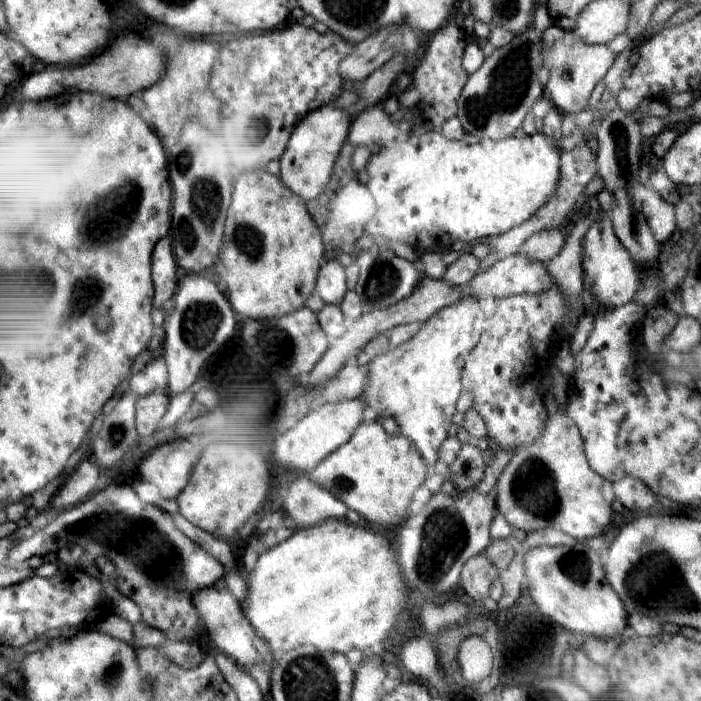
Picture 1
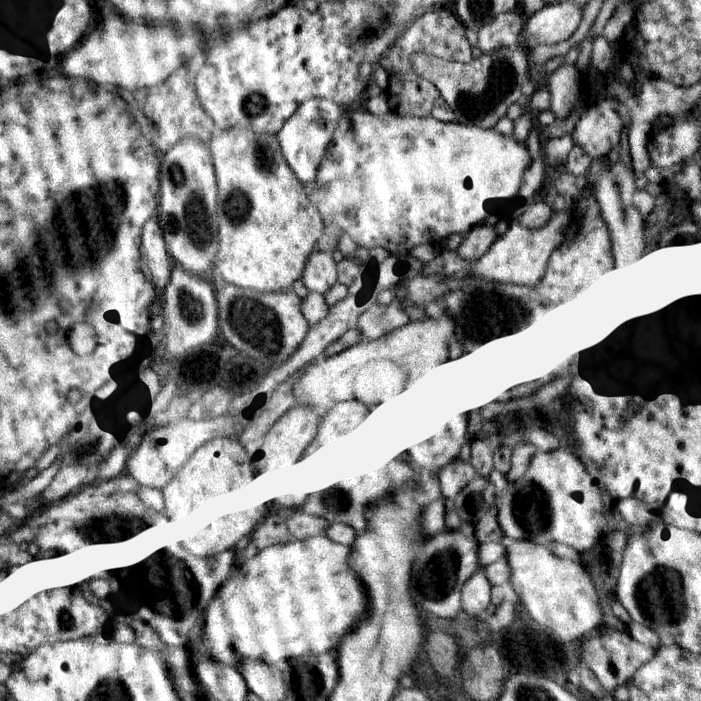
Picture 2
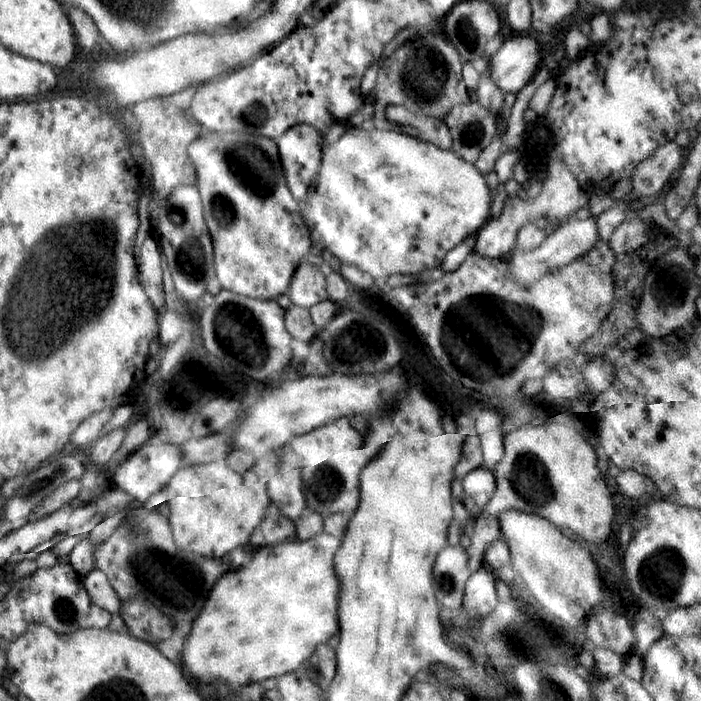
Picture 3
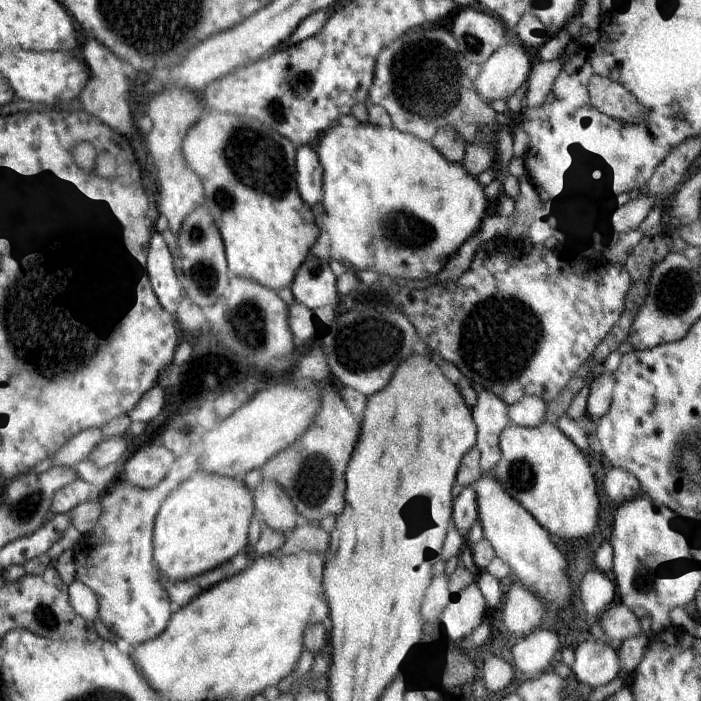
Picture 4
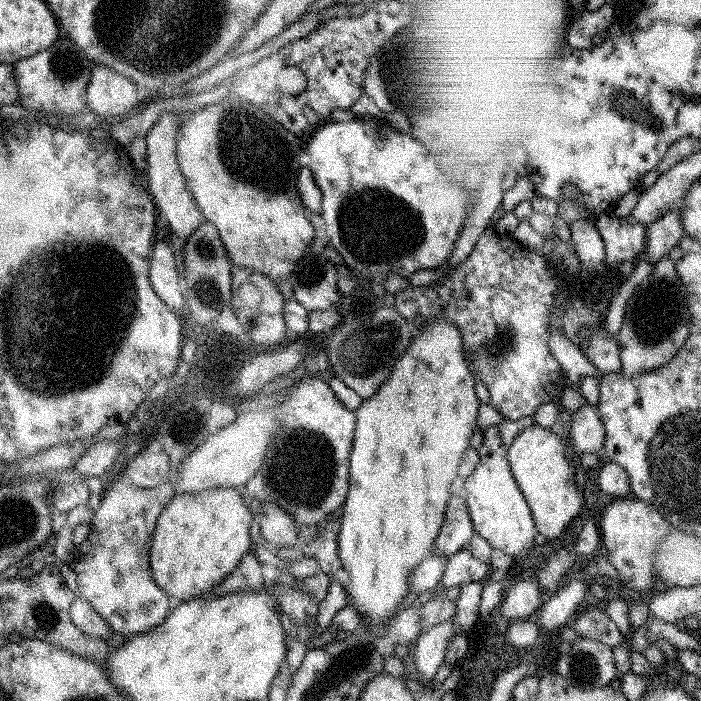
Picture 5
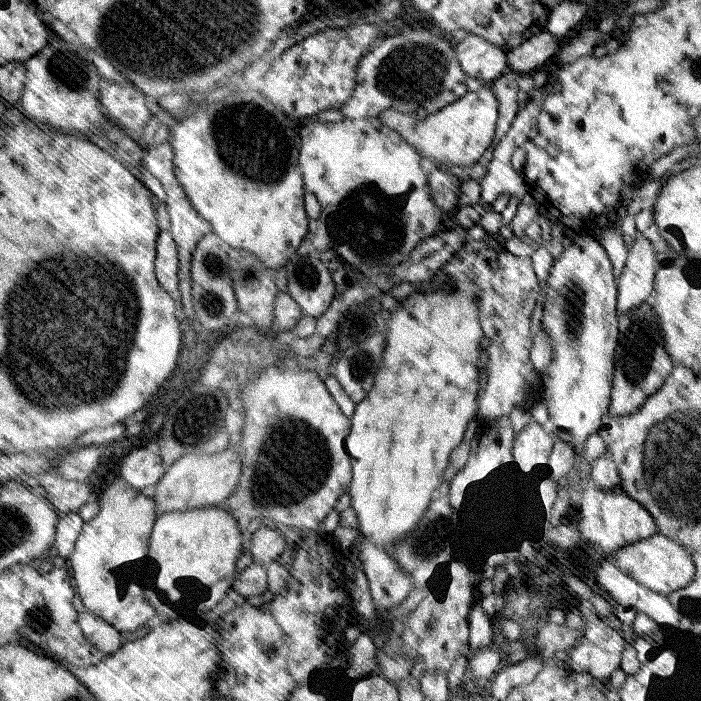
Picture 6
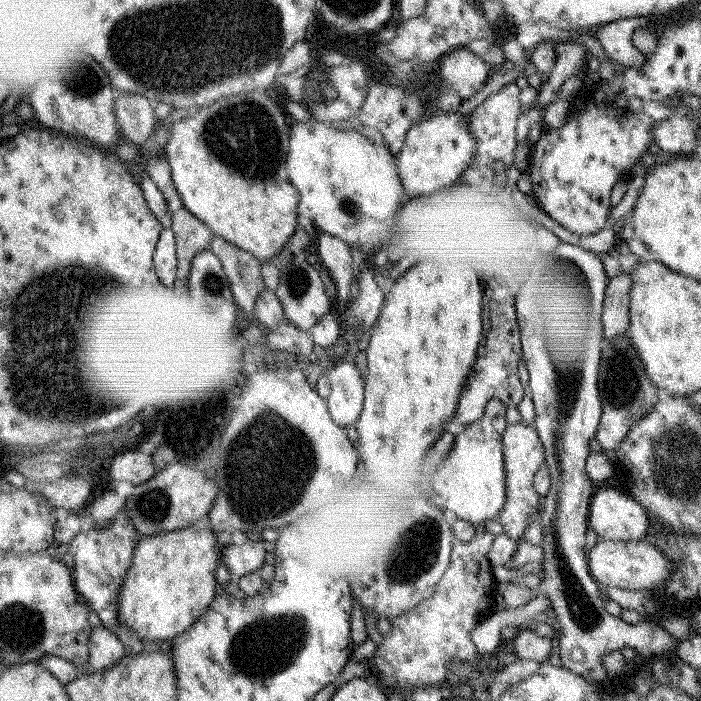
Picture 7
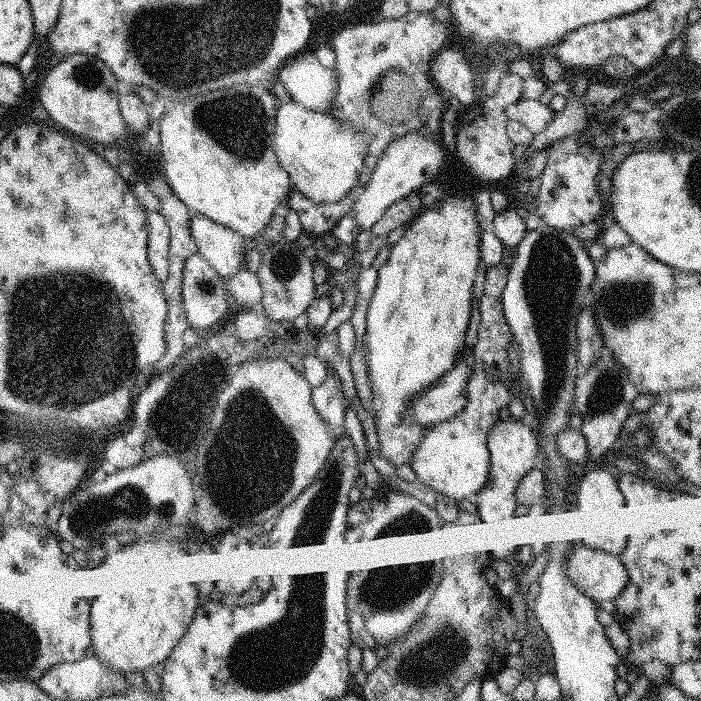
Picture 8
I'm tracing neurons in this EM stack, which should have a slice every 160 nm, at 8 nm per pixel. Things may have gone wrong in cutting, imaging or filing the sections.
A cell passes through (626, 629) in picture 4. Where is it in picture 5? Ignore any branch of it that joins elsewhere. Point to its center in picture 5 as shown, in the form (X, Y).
(594, 626)

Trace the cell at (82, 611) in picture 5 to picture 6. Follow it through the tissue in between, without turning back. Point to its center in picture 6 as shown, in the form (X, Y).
(104, 636)

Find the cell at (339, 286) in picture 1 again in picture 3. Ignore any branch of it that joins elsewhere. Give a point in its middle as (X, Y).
(308, 287)

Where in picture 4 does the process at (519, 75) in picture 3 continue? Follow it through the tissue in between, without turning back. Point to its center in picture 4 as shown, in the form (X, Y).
(505, 73)

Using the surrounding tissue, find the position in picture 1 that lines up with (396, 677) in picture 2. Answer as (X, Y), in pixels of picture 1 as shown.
(394, 673)

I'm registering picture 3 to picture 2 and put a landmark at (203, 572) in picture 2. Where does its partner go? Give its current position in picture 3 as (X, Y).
(213, 564)

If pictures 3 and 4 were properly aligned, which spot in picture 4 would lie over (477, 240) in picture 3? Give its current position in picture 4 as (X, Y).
(489, 237)

